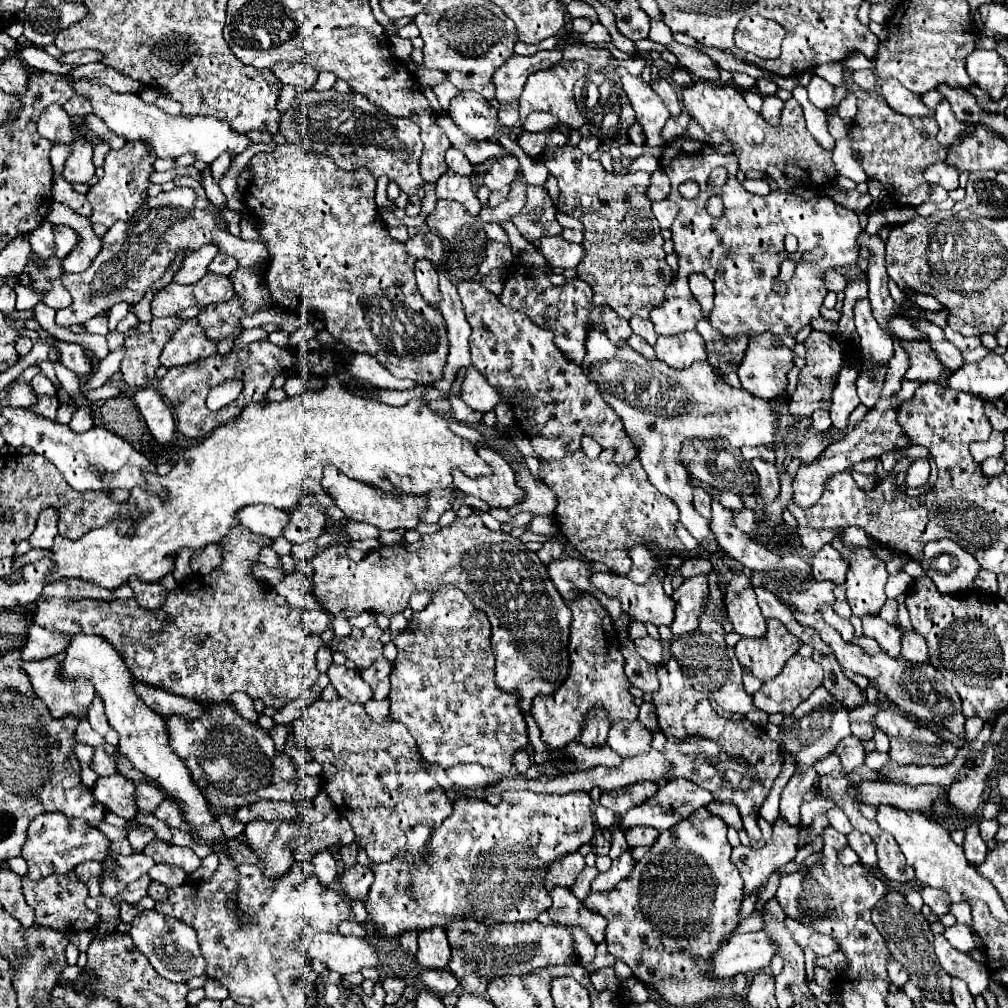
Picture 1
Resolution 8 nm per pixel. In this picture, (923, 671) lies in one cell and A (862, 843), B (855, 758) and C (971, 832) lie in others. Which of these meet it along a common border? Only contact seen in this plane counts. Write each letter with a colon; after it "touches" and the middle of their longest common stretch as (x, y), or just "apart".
A: apart
B: apart
C: apart

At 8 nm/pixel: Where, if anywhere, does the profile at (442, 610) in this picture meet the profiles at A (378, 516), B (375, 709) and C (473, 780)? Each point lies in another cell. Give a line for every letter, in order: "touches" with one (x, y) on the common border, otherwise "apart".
A: apart
B: touches (389, 706)
C: touches (474, 763)

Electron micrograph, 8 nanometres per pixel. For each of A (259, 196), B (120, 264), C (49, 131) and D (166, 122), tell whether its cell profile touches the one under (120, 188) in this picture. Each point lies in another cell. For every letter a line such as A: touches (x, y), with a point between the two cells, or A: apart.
A: apart
B: touches (131, 216)
C: apart
D: touches (146, 144)

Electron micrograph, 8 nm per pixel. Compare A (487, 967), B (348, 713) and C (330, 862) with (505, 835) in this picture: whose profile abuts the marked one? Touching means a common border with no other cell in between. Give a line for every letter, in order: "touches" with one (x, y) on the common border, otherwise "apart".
A: touches (489, 923)
B: touches (437, 828)
C: apart

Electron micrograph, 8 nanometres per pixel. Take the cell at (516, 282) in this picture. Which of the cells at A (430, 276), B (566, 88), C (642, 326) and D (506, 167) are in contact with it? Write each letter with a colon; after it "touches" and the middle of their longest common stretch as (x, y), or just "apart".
A: apart
B: apart
C: touches (630, 326)
D: apart

